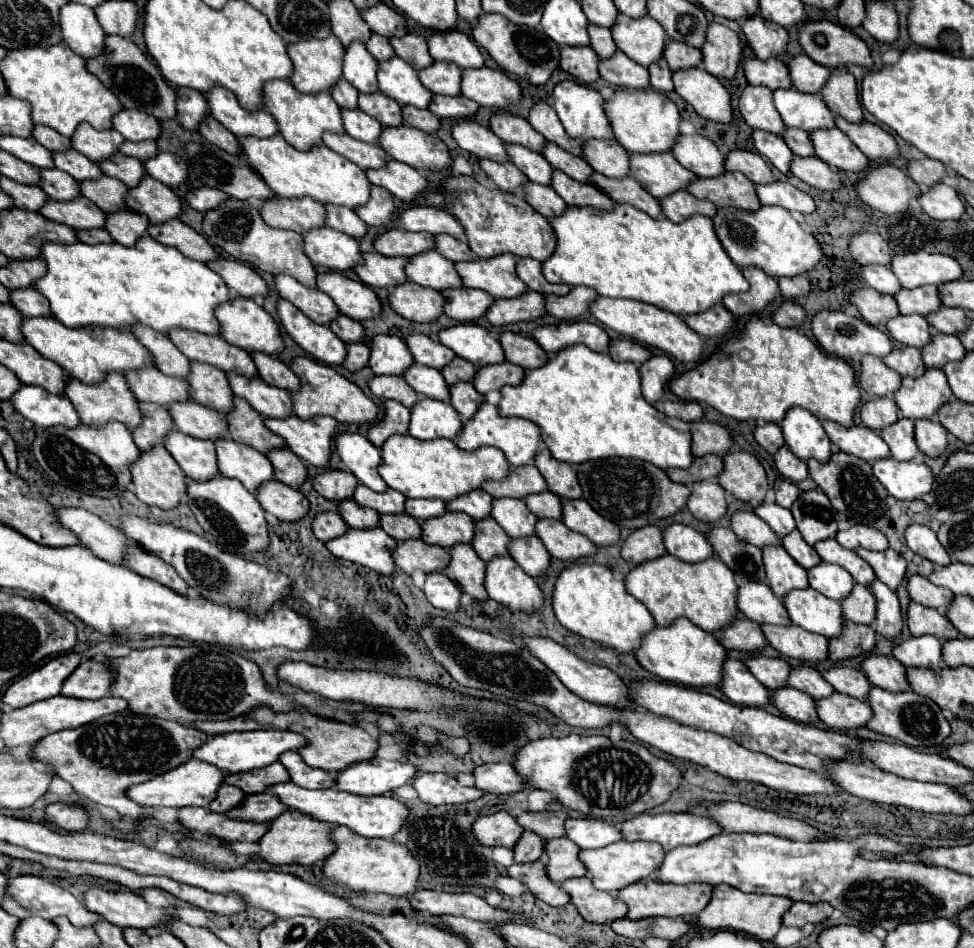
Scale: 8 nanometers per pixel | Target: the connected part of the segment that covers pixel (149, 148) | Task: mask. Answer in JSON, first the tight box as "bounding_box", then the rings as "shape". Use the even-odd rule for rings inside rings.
{"bounding_box":[119,142,157,160],"shape":[[[123,142],[123,146],[119,146],[119,152],[127,154],[127,156],[135,156],[139,160],[147,160],[151,158],[151,154],[157,154],[157,146],[155,142]]]}

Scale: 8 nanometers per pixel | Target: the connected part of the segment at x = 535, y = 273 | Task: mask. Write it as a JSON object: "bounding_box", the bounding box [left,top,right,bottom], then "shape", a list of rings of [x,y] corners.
{"bounding_box":[517,258,569,294],"shape":[[[519,258],[517,260],[517,276],[527,284],[529,290],[535,290],[539,294],[567,294],[569,286],[565,284],[549,284],[543,274],[541,274],[541,264],[537,260],[531,260],[531,258]]]}

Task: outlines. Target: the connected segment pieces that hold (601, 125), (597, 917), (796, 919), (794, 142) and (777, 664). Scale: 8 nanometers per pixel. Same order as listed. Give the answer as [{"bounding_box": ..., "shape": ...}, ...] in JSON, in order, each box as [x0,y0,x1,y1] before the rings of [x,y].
[{"bounding_box":[553,80,613,138],"shape":[[[563,80],[553,88],[553,108],[571,138],[613,138],[611,124],[603,112],[603,98],[597,90]]]},{"bounding_box":[561,878,627,924],"shape":[[[589,878],[565,880],[561,888],[571,894],[571,902],[579,910],[579,914],[589,922],[605,924],[627,916],[627,904],[613,894],[595,890]]]},{"bounding_box":[783,902,833,926],"shape":[[[795,902],[783,916],[783,926],[805,926],[805,924],[819,924],[827,920],[833,914],[833,908],[827,902],[807,904],[807,902]]]},{"bounding_box":[783,126,813,156],"shape":[[[789,126],[783,132],[783,140],[785,140],[785,144],[791,148],[791,152],[795,156],[813,156],[813,144],[811,144],[807,132],[795,130],[795,128]]]},{"bounding_box":[743,656,789,690],"shape":[[[749,656],[743,660],[749,672],[767,688],[777,690],[787,684],[789,664],[781,658],[767,658],[767,656]]]}]

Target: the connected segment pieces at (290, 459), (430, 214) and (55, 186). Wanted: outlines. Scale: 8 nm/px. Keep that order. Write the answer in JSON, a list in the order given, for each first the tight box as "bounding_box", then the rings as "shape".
[{"bounding_box":[267,448,307,488],"shape":[[[289,448],[269,450],[267,458],[271,460],[273,470],[275,470],[275,478],[279,482],[285,482],[287,486],[293,486],[293,488],[299,488],[305,482],[307,468]]]},{"bounding_box":[399,206,465,240],"shape":[[[411,206],[399,214],[399,222],[411,232],[429,232],[433,236],[449,234],[457,240],[465,238],[461,224],[451,214],[433,206]]]},{"bounding_box":[39,168,79,200],"shape":[[[39,168],[39,188],[55,200],[71,200],[77,198],[79,192],[79,184],[75,182],[75,178],[71,178],[69,174],[63,174],[57,168]]]}]

